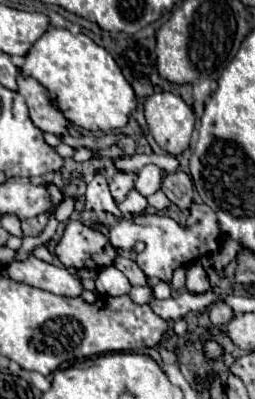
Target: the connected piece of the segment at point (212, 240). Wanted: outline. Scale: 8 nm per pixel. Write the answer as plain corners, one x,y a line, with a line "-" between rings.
193,203
187,219
187,227
177,225
173,219
165,215
143,215
143,217
125,217
109,231
109,243
117,251
133,249
137,241
145,241
145,249
137,254
136,263
146,277
157,277
162,281
171,281
171,275
177,267
189,265
199,255
209,255
219,247
219,227
215,213
203,205

